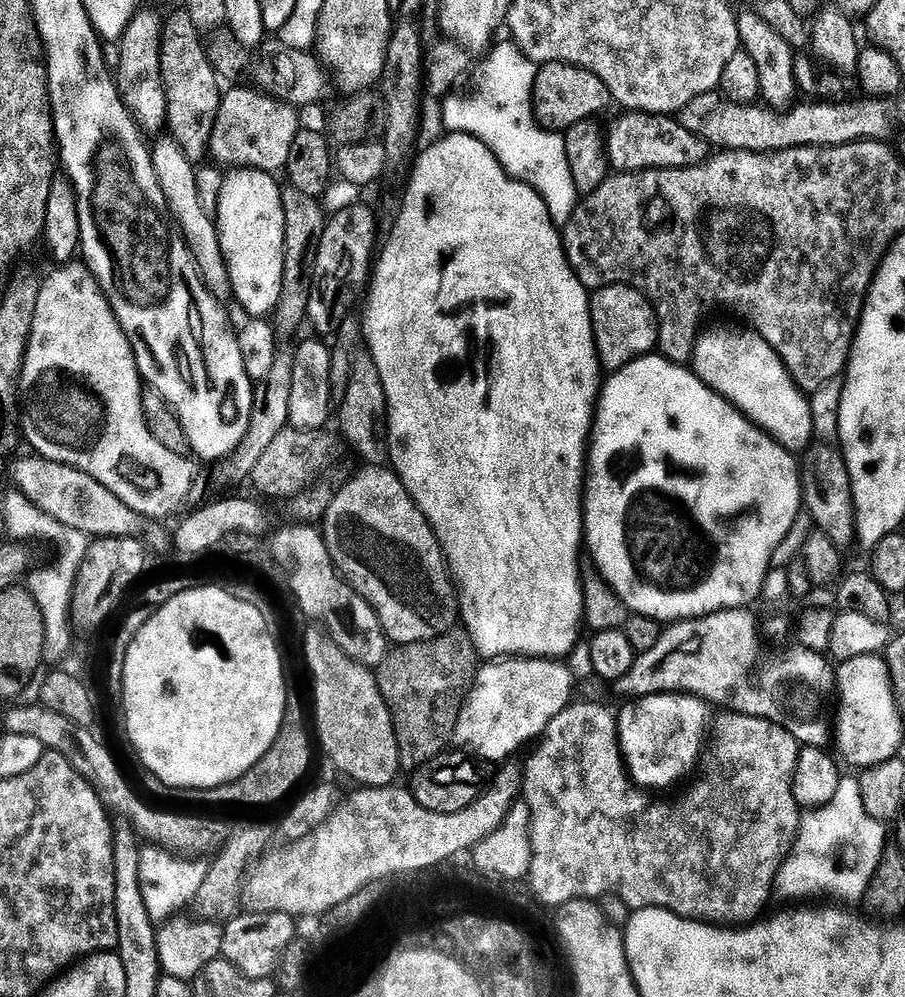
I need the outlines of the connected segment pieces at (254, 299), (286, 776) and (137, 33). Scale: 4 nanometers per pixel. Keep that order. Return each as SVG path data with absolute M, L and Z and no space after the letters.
M240 166L220 184L220 201L214 221L220 237L221 253L228 268L234 300L252 318L273 315L283 288L284 212L281 185L271 172Z
M285 723L280 737L266 750L266 754L246 774L217 788L203 793L208 804L245 804L248 808L260 808L263 804L276 804L296 784L296 779L308 768L308 740L292 725Z
M150 8L141 9L130 19L118 44L120 60L114 78L115 85L134 123L147 137L157 137L167 127L166 88L162 81L160 60L163 21L163 17Z

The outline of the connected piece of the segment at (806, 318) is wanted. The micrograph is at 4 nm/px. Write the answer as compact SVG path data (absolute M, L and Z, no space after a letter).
M836 147L784 148L781 152L724 150L718 155L721 156L713 155L707 164L699 164L693 168L649 168L647 172L626 171L609 175L597 189L577 203L567 223L563 225L564 252L568 255L568 261L576 272L576 277L584 283L585 288L595 290L606 284L629 284L632 288L637 288L652 303L652 307L656 309L656 320L660 324L658 348L664 359L673 362L691 361L692 350L701 331L696 319L699 318L704 304L717 300L720 304L729 304L742 319L749 320L744 322L750 325L751 331L759 334L783 358L788 371L801 389L812 394L815 388L822 387L827 380L832 380L839 372L841 375L845 371L858 327L853 320L822 320L824 308L817 306L814 301L815 262L821 259L830 240L836 234L840 234L838 216L834 218L834 206L830 206L838 204L840 198L840 182L836 182L836 174L832 178L832 172L836 172Z

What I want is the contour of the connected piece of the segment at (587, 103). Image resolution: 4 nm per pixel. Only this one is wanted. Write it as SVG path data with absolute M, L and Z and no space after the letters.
M559 63L539 65L537 78L533 86L532 104L536 121L545 131L565 134L583 120L591 120L599 117L599 112L606 111L608 104L611 105L612 103L613 98L608 92L606 82L602 82L602 78L598 78L598 74L594 74L590 70L579 68L573 64Z

